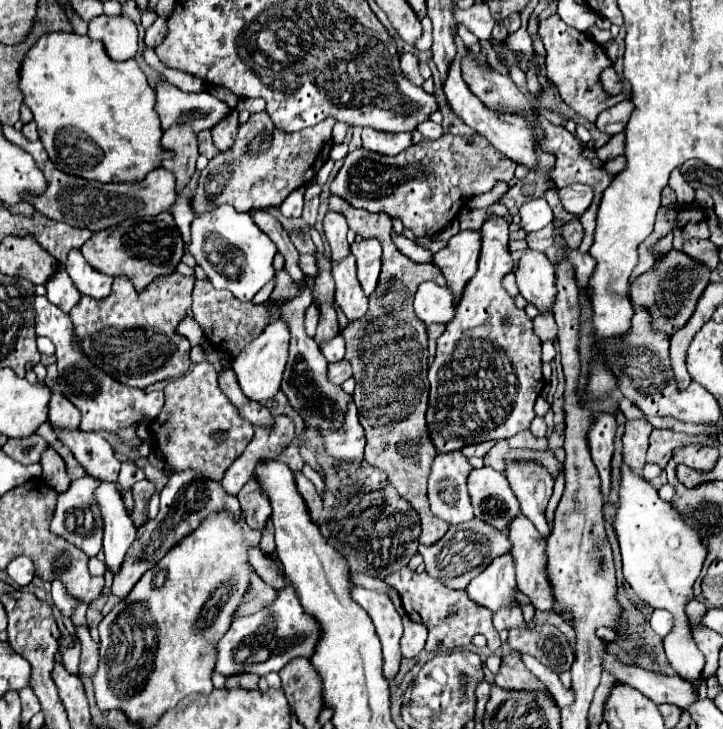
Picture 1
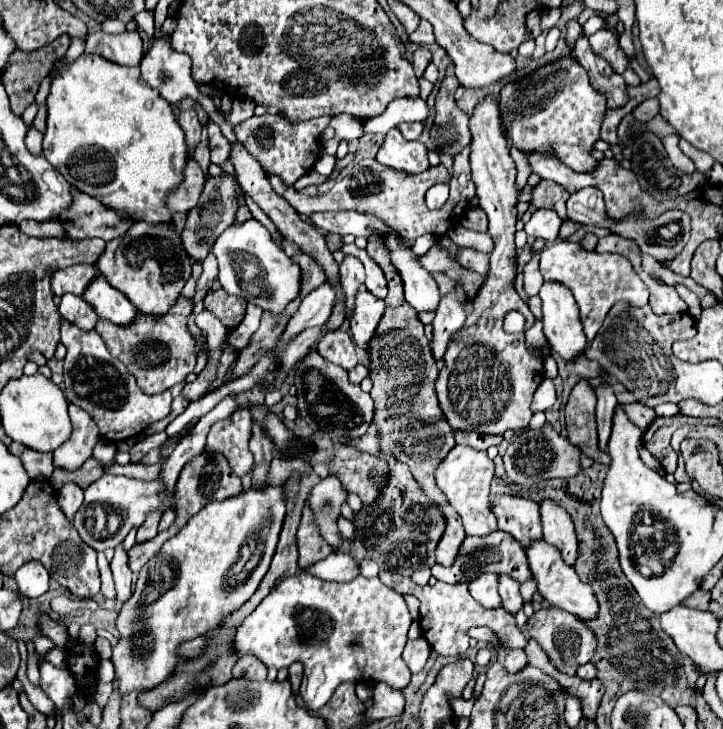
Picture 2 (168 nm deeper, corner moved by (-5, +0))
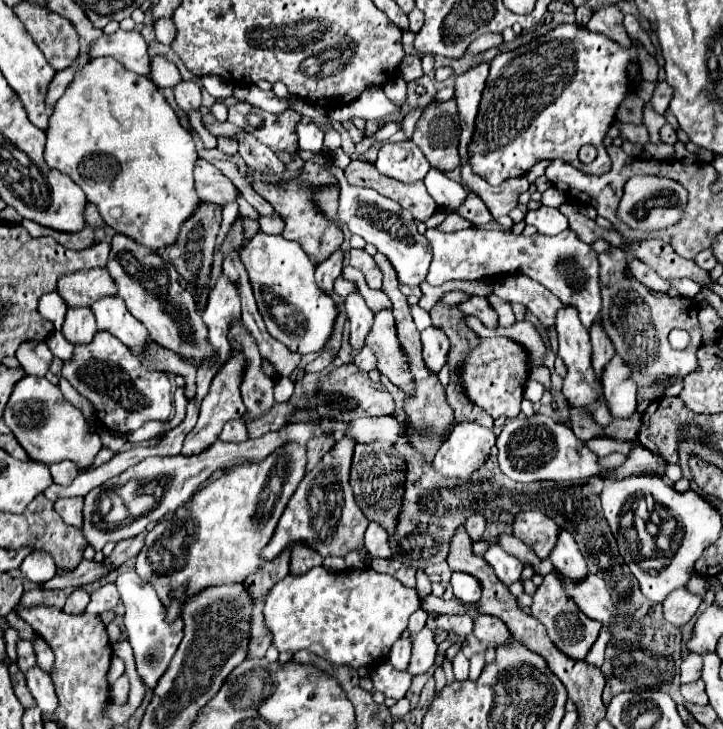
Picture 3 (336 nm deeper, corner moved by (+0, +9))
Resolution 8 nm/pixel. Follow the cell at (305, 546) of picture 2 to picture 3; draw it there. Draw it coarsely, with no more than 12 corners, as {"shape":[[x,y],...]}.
{"shape":[[307,543],[291,549],[291,573],[321,565],[323,557]]}

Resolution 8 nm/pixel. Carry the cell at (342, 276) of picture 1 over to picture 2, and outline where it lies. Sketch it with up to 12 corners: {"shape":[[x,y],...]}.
{"shape":[[364,286],[350,318],[352,338],[370,350],[384,314],[384,300]]}

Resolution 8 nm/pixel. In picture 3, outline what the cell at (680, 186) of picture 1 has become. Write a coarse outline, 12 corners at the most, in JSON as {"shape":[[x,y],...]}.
{"shape":[[649,105],[643,111],[643,123],[649,129],[649,141],[661,143],[665,117],[653,113]]}

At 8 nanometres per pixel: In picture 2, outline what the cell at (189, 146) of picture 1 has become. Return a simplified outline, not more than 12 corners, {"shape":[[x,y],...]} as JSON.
{"shape":[[194,108],[184,110],[178,124],[188,146],[196,146],[202,124]]}

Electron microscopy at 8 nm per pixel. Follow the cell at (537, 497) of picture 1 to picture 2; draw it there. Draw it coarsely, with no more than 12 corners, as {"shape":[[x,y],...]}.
{"shape":[[542,502],[544,540],[576,564],[576,532],[564,508]]}

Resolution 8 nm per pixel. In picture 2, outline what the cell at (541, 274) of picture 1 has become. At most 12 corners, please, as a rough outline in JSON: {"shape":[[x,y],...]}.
{"shape":[[544,282],[542,322],[550,348],[574,362],[588,340],[572,292]]}

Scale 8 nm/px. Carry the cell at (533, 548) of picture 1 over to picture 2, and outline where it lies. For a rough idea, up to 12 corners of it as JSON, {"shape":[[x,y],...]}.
{"shape":[[544,540],[528,550],[538,592],[582,620],[598,618],[594,590]]}

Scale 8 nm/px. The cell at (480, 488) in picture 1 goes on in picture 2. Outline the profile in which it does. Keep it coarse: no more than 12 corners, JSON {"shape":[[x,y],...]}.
{"shape":[[498,496],[498,530],[522,548],[542,540],[538,502]]}

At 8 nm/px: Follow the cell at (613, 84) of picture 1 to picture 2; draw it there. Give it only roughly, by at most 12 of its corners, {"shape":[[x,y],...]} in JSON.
{"shape":[[610,30],[590,36],[594,54],[606,58],[630,86],[640,78]]}

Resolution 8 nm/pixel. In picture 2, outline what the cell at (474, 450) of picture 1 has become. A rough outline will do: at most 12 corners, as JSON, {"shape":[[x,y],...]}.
{"shape":[[456,430],[456,442],[476,450],[498,446],[502,436],[492,434],[462,434]]}

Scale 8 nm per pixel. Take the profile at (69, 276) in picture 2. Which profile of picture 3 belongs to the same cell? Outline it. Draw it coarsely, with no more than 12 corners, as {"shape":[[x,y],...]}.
{"shape":[[105,267],[61,275],[57,293],[73,307],[117,295]]}

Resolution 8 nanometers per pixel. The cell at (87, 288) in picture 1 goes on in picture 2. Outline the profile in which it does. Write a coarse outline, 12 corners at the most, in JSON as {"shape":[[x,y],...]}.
{"shape":[[98,276],[84,300],[118,326],[138,318],[132,302]]}

